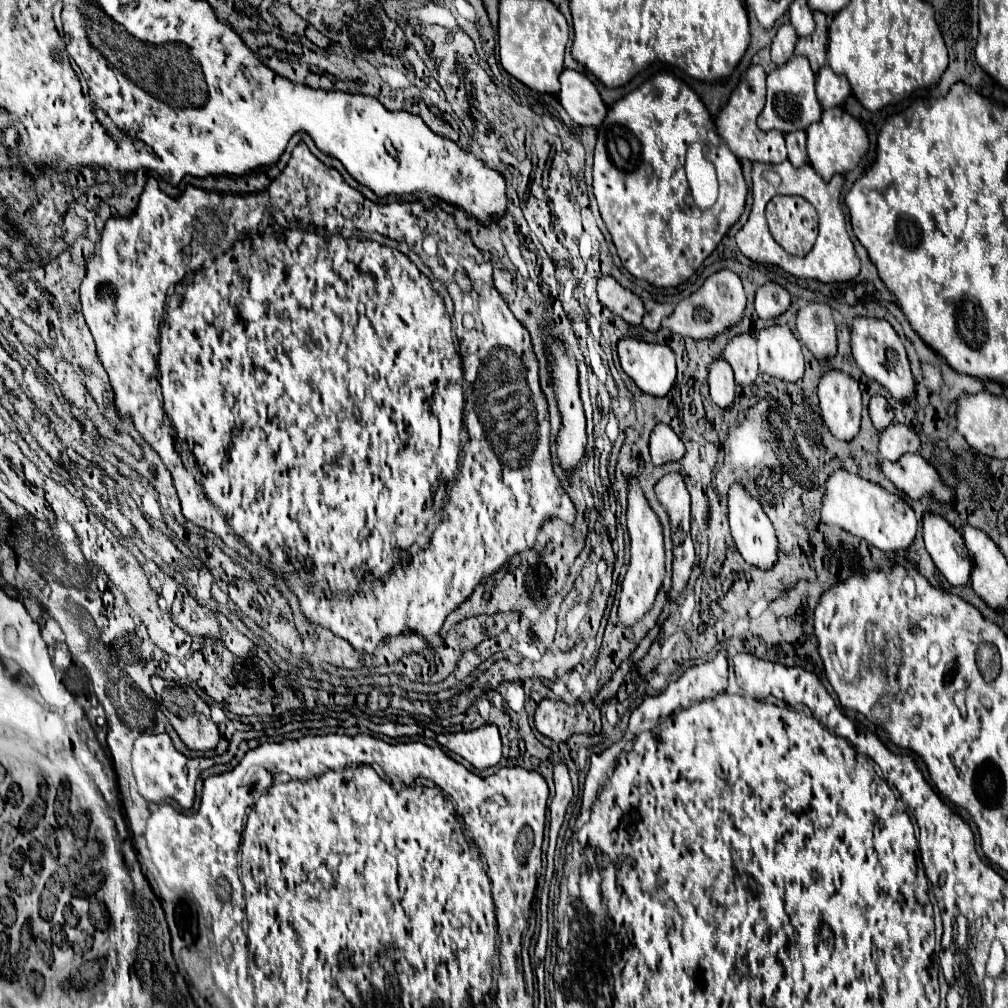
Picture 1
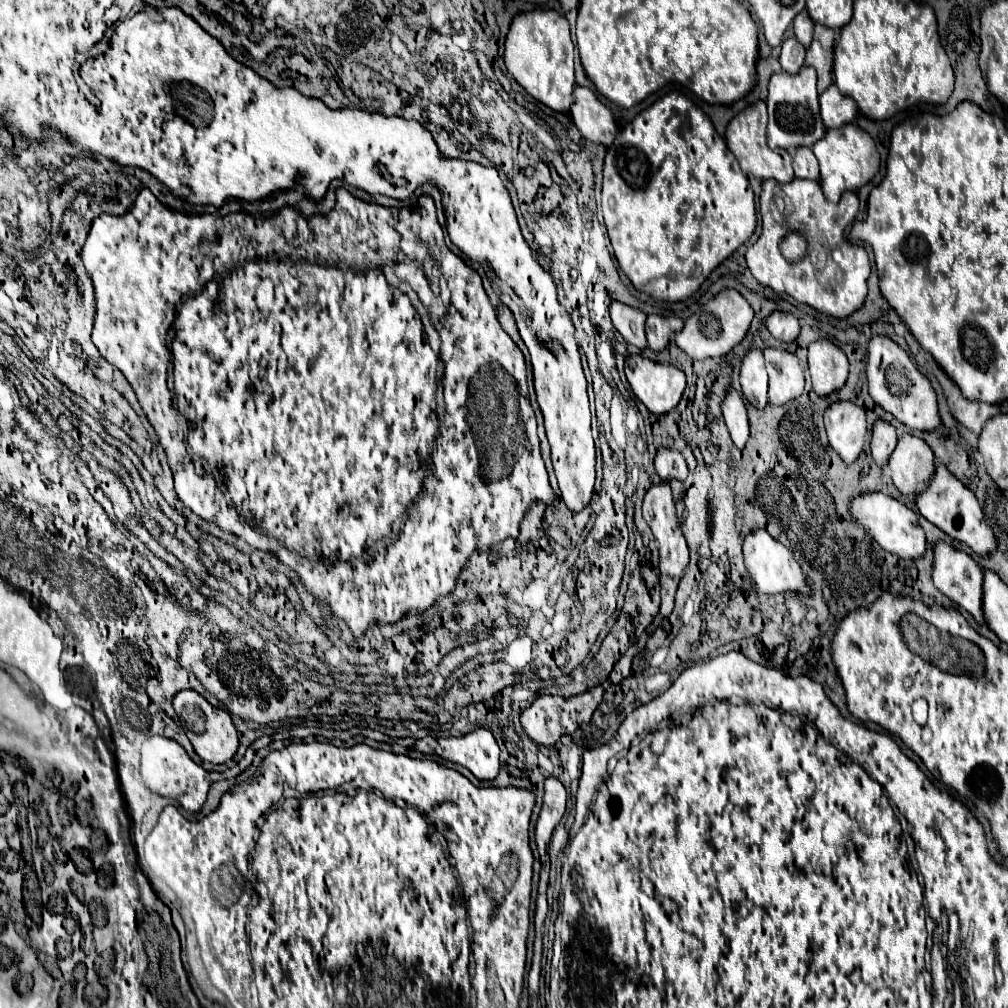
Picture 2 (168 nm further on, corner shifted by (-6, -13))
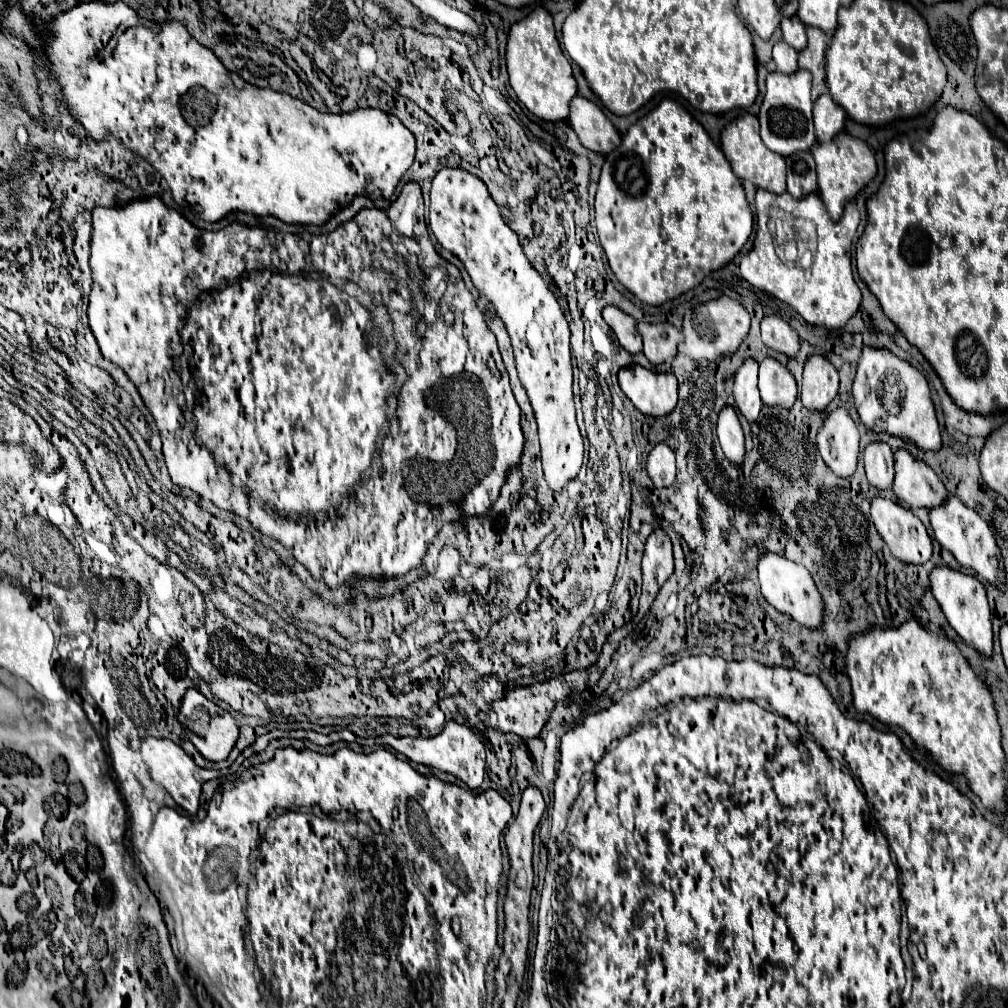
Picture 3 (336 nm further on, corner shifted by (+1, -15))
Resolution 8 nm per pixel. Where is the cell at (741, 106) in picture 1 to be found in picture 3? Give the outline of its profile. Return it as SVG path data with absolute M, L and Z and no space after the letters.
M745 113L735 117L723 131L721 131L721 149L731 163L733 171L737 173L739 179L747 179L755 183L761 189L769 189L773 193L783 193L786 191L787 163L781 155L769 151L761 137L759 137L759 121L755 115Z

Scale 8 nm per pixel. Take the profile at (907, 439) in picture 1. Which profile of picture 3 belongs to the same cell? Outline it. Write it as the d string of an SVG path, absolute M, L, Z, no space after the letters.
M903 447L895 451L895 481L891 489L909 507L931 509L947 499L947 489L937 473Z

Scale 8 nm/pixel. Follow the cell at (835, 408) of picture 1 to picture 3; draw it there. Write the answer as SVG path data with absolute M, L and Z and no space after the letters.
M843 407L829 413L817 431L817 449L835 475L851 477L855 473L859 455L859 431Z

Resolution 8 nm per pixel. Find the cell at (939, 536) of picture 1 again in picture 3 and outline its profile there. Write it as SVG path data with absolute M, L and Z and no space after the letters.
M947 565L933 567L933 571L929 573L929 581L931 581L931 591L933 591L937 603L941 605L949 625L963 637L963 641L967 645L975 647L977 651L981 651L985 655L991 655L991 651L993 651L991 609L989 609L987 593L985 593L985 587L981 585L981 581L973 575L955 571Z

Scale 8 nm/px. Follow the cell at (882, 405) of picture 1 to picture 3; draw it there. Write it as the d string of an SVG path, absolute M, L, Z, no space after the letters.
M875 441L869 443L863 451L865 455L865 471L871 485L879 489L887 489L893 483L893 451L887 443Z

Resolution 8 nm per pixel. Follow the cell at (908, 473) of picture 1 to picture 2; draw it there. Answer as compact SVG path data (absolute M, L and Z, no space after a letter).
M944 465L936 467L936 473L928 485L928 489L916 499L920 513L934 523L936 527L940 527L948 537L966 543L976 555L984 557L996 551L996 537L990 529L990 525L984 519L984 513L980 509L980 503L976 501L974 493L964 487Z

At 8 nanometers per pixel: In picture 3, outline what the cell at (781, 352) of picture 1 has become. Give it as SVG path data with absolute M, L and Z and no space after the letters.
M773 357L759 363L759 391L763 403L769 407L791 407L799 395L797 383L789 369Z

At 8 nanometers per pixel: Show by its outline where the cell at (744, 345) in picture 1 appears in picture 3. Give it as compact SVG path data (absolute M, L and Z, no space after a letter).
M745 359L743 365L739 367L739 371L735 375L733 395L735 395L737 407L745 415L745 419L749 423L757 421L763 401L761 401L759 389L757 389L757 361L755 359Z

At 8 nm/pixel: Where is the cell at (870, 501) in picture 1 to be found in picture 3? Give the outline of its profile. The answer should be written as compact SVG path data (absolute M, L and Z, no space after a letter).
M873 497L871 521L873 521L877 533L881 535L881 539L885 541L885 545L889 547L889 551L893 553L895 559L899 559L903 563L915 563L915 565L921 565L921 563L931 559L931 539L927 535L925 525L911 511L903 509L899 503L887 501L883 497Z

